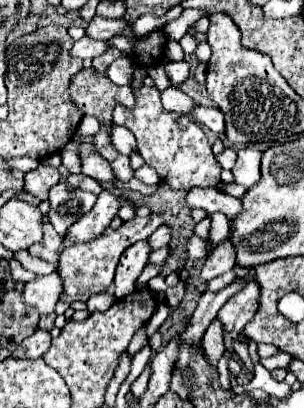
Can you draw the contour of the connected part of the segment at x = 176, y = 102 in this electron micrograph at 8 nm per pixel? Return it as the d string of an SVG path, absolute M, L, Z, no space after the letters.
M168 86L166 90L162 90L160 100L162 100L164 110L176 112L176 114L188 114L192 110L192 106L194 106L194 100L188 98L182 90L178 90L174 86Z

